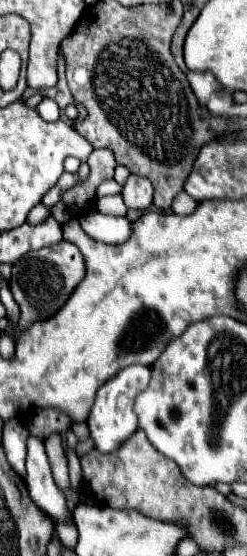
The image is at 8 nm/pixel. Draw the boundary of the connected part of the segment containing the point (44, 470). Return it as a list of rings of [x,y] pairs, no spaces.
[[[28,436],[26,450],[28,450],[28,454],[26,454],[26,470],[28,470],[26,484],[28,484],[30,498],[38,504],[38,508],[42,508],[54,520],[68,520],[70,512],[66,508],[66,498],[62,496],[60,488],[54,484],[54,480],[50,476],[42,438]]]

